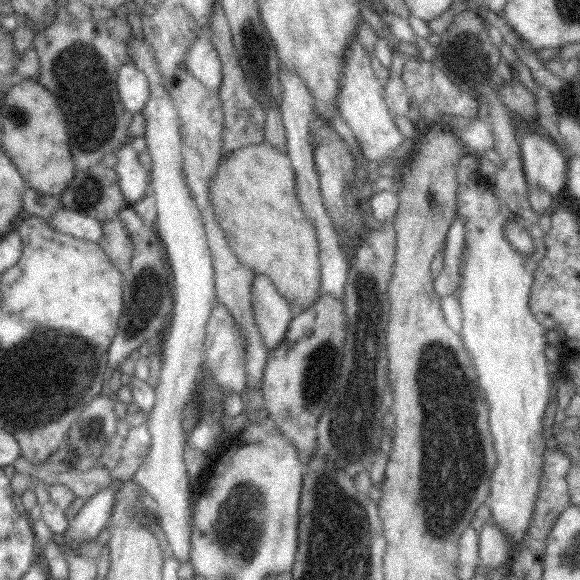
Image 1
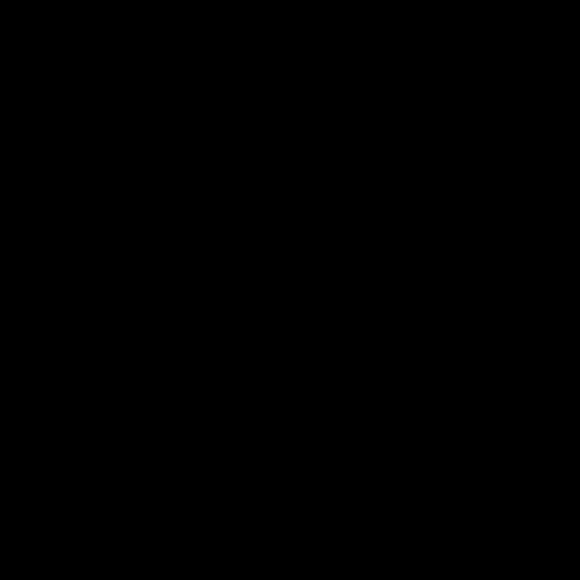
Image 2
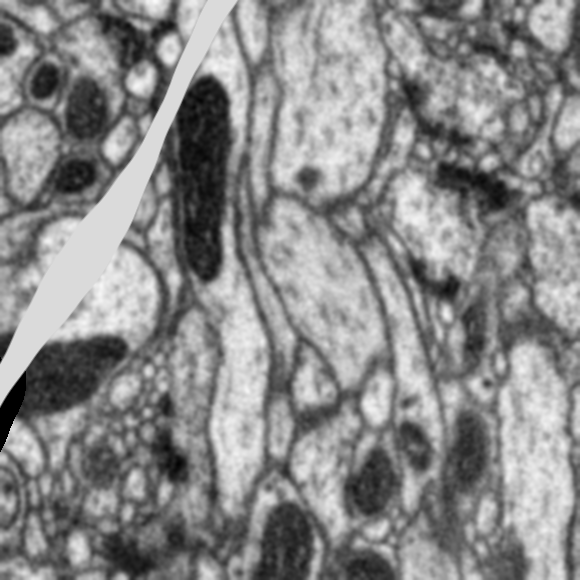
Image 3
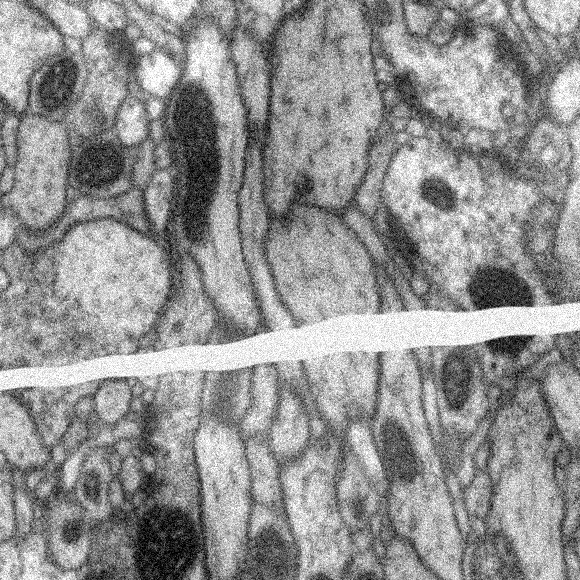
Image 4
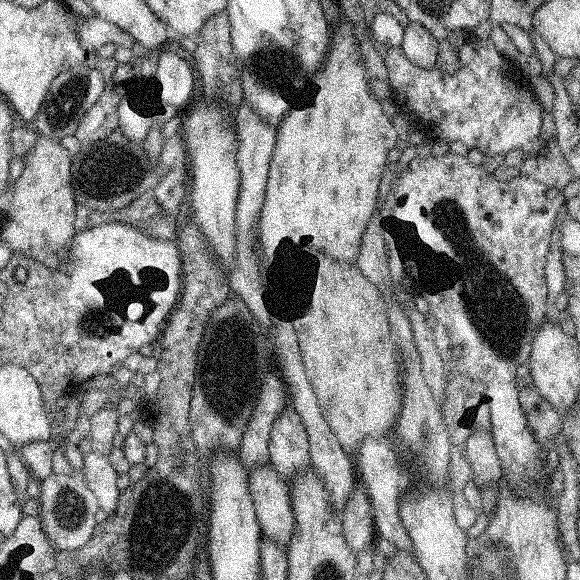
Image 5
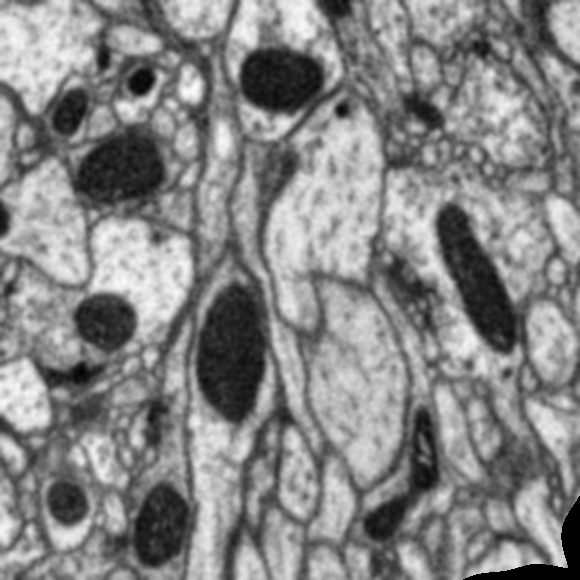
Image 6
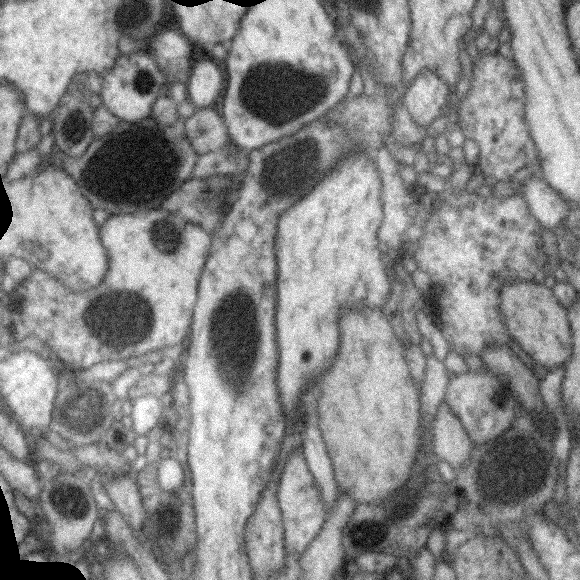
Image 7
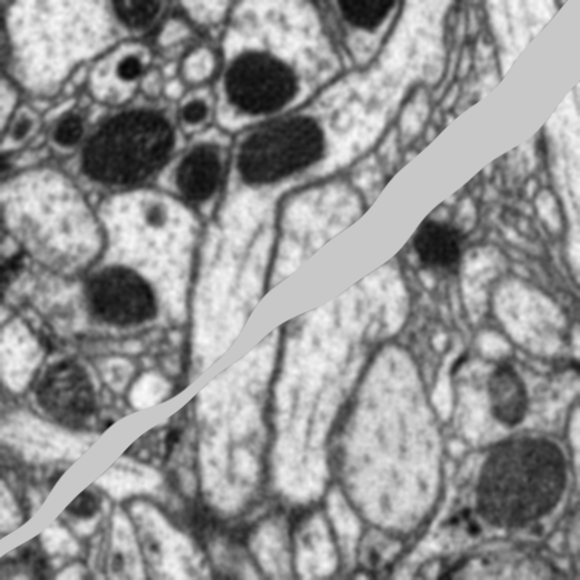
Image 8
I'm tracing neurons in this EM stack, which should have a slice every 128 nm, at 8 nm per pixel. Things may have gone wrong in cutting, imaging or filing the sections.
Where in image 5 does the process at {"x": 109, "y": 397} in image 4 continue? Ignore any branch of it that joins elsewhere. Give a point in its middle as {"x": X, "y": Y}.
{"x": 103, "y": 425}

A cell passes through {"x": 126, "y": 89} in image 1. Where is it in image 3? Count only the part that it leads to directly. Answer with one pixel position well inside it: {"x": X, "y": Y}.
{"x": 142, "y": 80}

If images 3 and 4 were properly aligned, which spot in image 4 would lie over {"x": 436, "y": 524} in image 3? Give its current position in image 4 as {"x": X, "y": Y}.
{"x": 423, "y": 522}

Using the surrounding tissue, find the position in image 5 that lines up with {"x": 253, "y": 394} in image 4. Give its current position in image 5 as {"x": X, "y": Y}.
{"x": 252, "y": 381}

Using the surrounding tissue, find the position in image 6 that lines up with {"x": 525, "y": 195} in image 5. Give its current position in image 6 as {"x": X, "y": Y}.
{"x": 525, "y": 195}

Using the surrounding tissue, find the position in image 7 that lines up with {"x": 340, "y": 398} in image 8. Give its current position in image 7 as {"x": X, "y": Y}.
{"x": 328, "y": 385}

